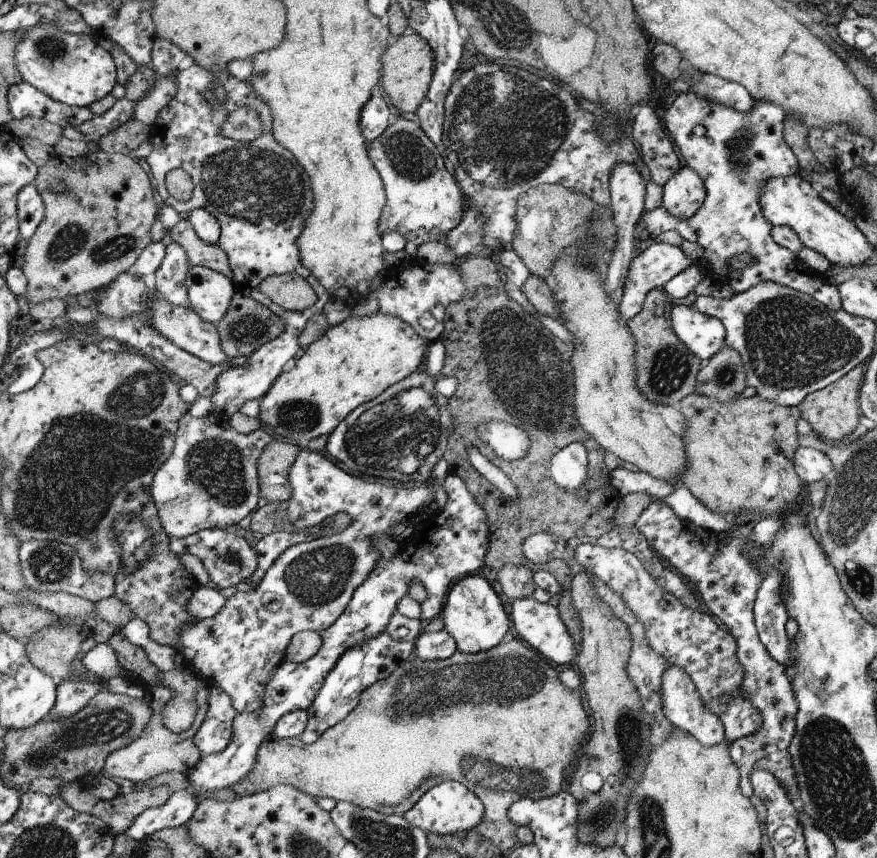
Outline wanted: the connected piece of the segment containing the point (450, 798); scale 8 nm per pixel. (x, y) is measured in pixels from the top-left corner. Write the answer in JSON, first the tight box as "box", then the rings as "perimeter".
{"box":[403,780,485,835],"perimeter":[[[450,780],[432,786],[403,816],[414,828],[424,829],[426,834],[462,835],[477,828],[485,819],[485,805],[467,784]]]}

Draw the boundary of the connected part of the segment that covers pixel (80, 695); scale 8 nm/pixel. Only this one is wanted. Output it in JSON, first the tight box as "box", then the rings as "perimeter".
{"box":[49,680,106,721],"perimeter":[[[62,680],[57,686],[57,702],[52,711],[49,712],[50,721],[59,721],[78,714],[91,700],[95,694],[106,690],[103,681],[78,681],[70,682]]]}

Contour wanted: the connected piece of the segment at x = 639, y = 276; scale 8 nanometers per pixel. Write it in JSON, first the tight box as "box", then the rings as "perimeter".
{"box":[619,243,692,322],"perimeter":[[[655,243],[645,250],[638,250],[632,259],[623,288],[623,295],[619,300],[621,315],[628,322],[633,316],[636,316],[643,306],[643,302],[653,289],[664,288],[665,284],[680,275],[692,265],[691,260],[684,254],[680,247],[670,245],[669,243]]]}

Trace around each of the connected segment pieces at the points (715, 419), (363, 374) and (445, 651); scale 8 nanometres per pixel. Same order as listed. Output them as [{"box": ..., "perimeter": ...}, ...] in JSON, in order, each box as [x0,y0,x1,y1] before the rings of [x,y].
[{"box":[676,392,803,517],"perimeter":[[[696,392],[685,396],[676,407],[688,421],[684,434],[688,464],[679,478],[708,510],[725,517],[746,511],[775,516],[790,507],[788,502],[800,494],[803,483],[796,474],[794,460],[798,450],[798,407],[788,408],[757,394],[749,398],[738,395],[722,402]]]},{"box":[258,311,426,449],"perimeter":[[[380,311],[370,316],[351,314],[305,348],[291,370],[277,376],[261,398],[258,420],[273,437],[306,449],[313,439],[332,434],[356,407],[412,375],[422,364],[426,344],[413,325],[400,317]]]},{"box":[413,630,457,661],"perimeter":[[[421,630],[415,641],[413,657],[423,661],[444,660],[457,650],[455,640],[444,630],[439,632]]]}]

